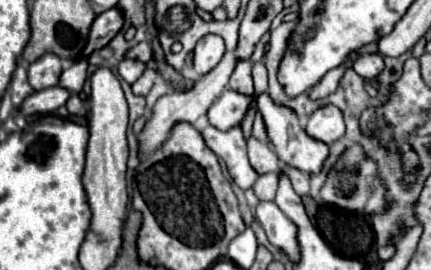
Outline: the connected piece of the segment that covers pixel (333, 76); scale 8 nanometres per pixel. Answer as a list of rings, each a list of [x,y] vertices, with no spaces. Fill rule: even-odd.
[[[351,55],[351,59],[349,59],[345,65],[339,65],[339,67],[335,67],[335,69],[331,69],[331,71],[313,87],[313,91],[309,93],[311,99],[321,99],[321,97],[327,97],[329,93],[333,93],[333,91],[337,89],[337,85],[339,85],[339,79],[343,77],[345,67],[347,67],[347,65],[353,65],[357,57],[359,57],[359,55]]]

